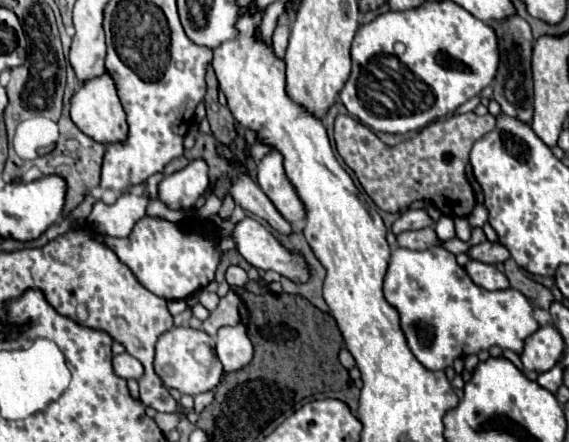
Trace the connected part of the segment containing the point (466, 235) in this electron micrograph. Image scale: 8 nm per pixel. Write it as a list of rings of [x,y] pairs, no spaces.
[[[452,218],[454,220],[454,226],[456,226],[456,238],[460,238],[462,242],[468,242],[470,240],[470,224],[466,218]]]

